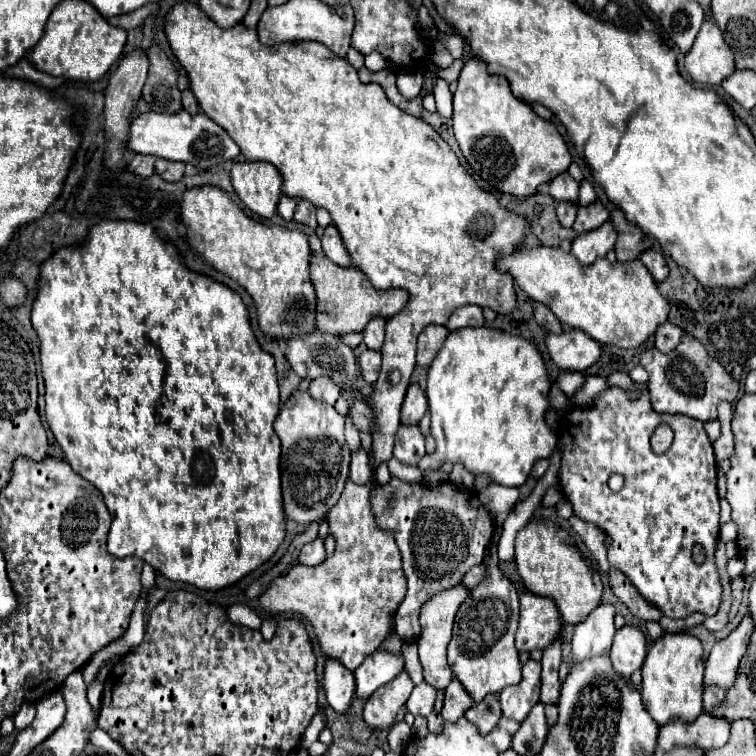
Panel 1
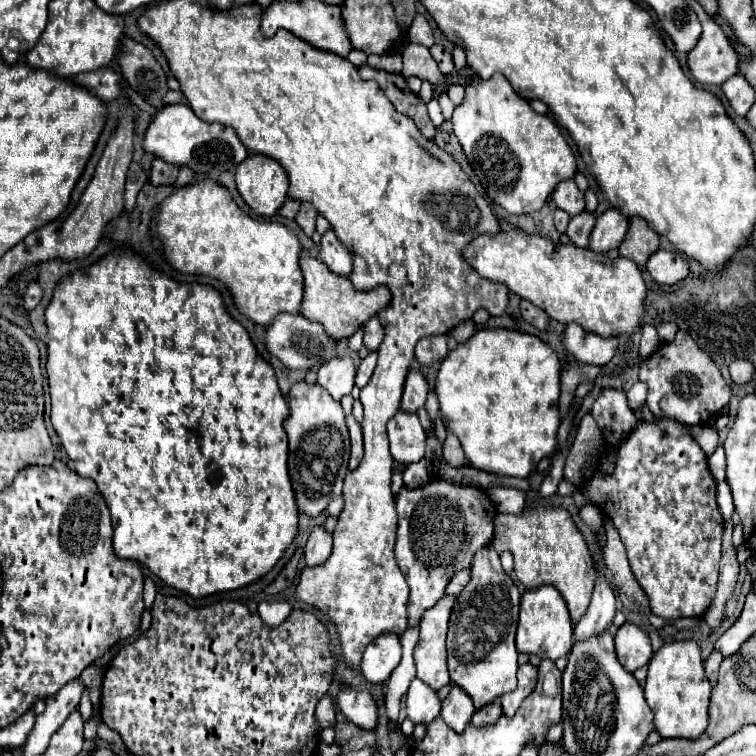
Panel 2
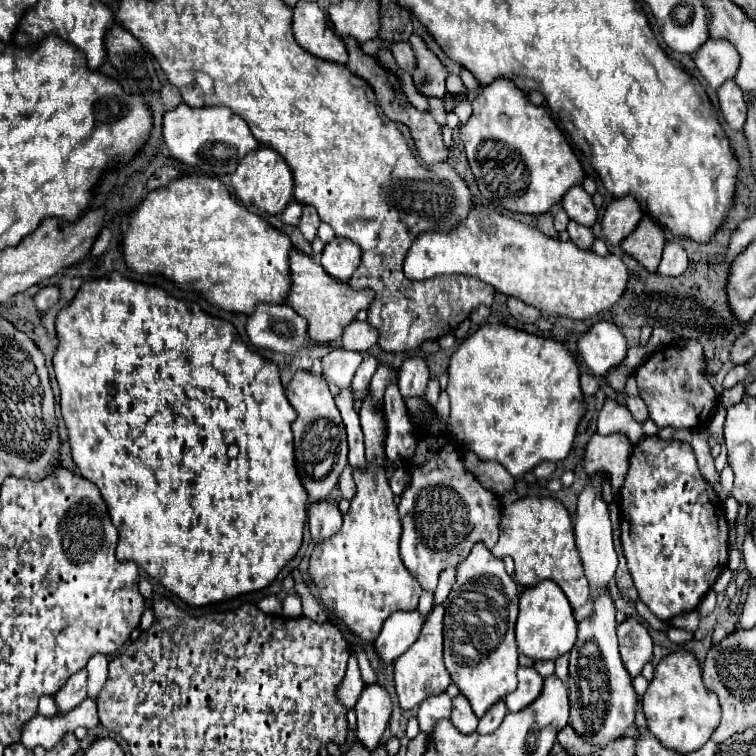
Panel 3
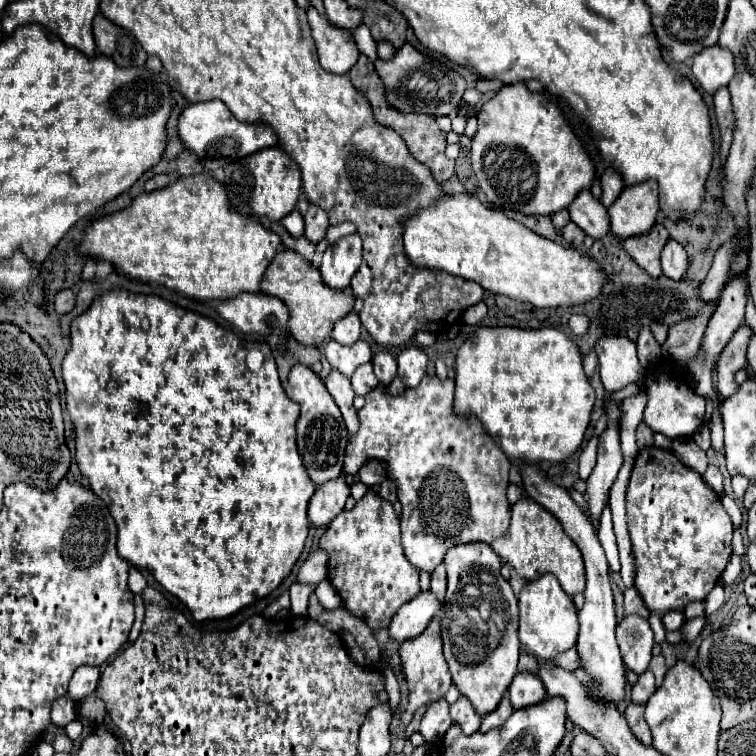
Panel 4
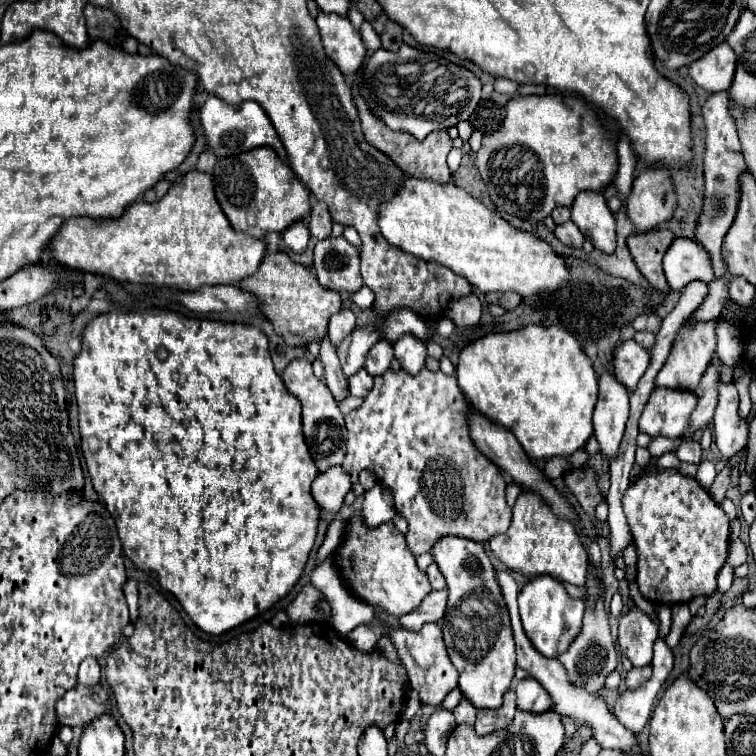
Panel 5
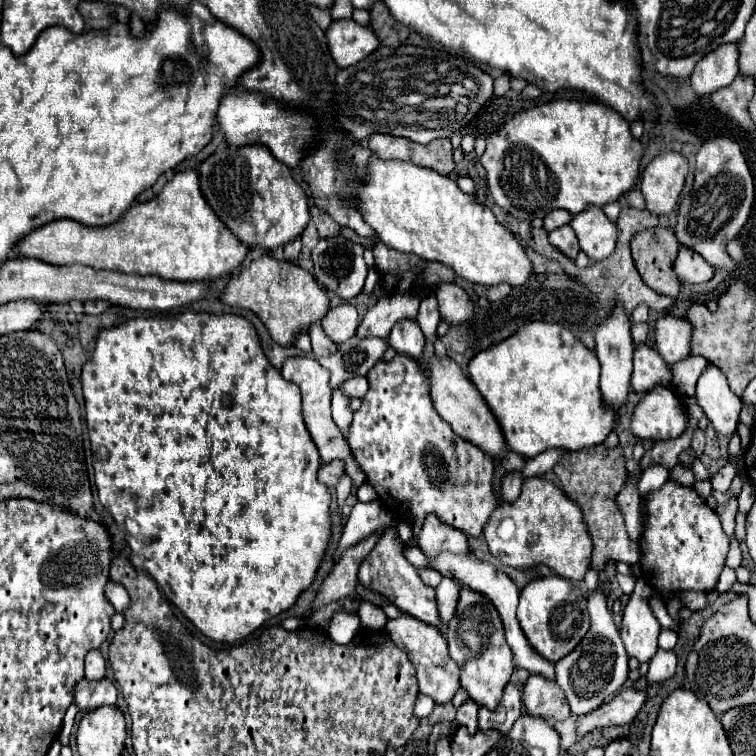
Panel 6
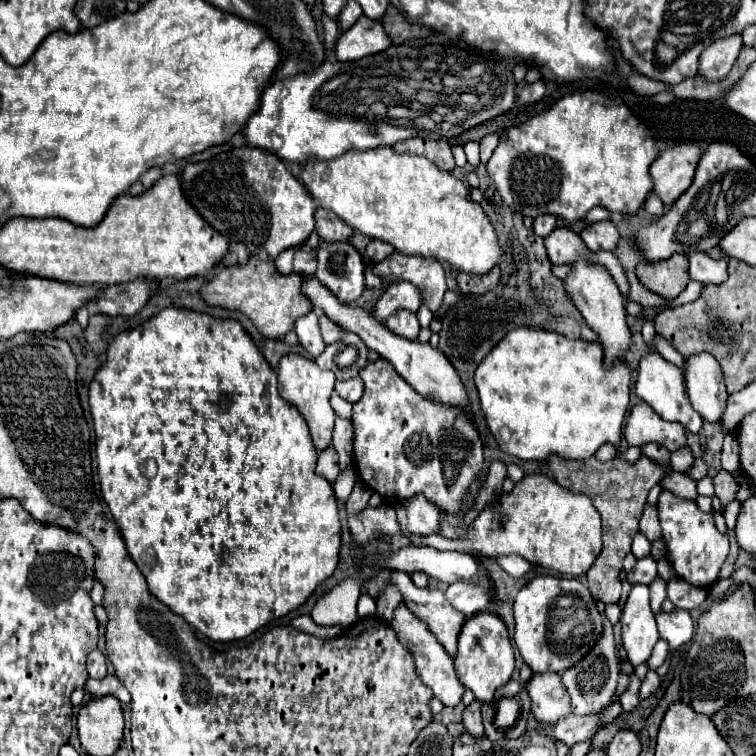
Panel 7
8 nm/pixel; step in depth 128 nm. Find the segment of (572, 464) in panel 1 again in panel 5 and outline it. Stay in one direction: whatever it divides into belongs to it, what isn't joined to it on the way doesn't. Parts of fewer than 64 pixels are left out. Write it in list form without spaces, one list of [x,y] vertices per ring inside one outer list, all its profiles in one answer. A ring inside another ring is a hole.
[[[666,470],[662,474],[648,472],[628,486],[622,502],[632,532],[632,542],[638,554],[636,580],[640,592],[652,604],[660,606],[690,602],[696,596],[710,596],[716,590],[716,574],[724,566],[728,556],[730,530],[724,510],[712,500],[708,490],[704,490],[694,478],[682,476],[678,470]]]

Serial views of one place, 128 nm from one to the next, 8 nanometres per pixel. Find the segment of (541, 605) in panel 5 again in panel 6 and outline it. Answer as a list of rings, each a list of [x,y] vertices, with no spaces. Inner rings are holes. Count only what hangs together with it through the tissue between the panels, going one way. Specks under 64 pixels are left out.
[[[560,576],[536,578],[530,584],[526,584],[524,590],[520,592],[520,604],[518,604],[518,622],[520,622],[520,628],[522,628],[524,636],[526,636],[526,640],[530,642],[530,646],[540,656],[544,656],[548,662],[558,662],[560,658],[570,654],[576,648],[576,644],[578,644],[578,636],[574,636],[572,640],[562,640],[562,638],[552,634],[552,626],[550,626],[552,614],[558,608],[562,608],[566,604],[572,604],[576,600],[576,596],[578,596],[578,592],[576,592],[574,584],[570,580],[560,578]]]

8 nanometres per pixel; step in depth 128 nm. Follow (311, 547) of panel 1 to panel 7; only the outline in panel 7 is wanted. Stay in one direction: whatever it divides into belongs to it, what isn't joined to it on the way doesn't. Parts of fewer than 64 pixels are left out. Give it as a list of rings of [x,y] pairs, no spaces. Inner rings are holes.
[[[332,446],[324,448],[318,456],[318,466],[316,466],[316,472],[320,476],[324,476],[328,482],[334,482],[336,476],[338,476],[338,454]]]

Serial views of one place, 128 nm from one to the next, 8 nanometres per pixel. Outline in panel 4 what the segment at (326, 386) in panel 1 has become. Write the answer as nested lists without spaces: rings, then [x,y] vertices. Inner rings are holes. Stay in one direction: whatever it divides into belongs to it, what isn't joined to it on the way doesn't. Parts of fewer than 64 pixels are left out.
[[[330,340],[324,348],[326,352],[326,358],[330,362],[332,368],[340,370],[344,376],[352,376],[354,370],[364,364],[364,362],[370,362],[370,346],[366,340],[358,340],[350,346],[342,346],[334,340]]]

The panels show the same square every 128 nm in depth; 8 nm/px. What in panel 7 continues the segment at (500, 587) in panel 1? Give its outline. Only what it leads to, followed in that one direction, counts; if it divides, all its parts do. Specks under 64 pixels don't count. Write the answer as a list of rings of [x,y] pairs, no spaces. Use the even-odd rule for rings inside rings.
[[[416,494],[406,500],[406,524],[404,532],[406,534],[434,534],[438,532],[438,520],[440,520],[440,510],[428,502],[422,494]],[[480,612],[474,618],[466,620],[460,632],[458,656],[454,658],[454,666],[458,680],[468,690],[472,690],[476,700],[480,702],[490,702],[494,698],[494,692],[510,680],[514,670],[514,652],[512,652],[508,628],[498,614]]]

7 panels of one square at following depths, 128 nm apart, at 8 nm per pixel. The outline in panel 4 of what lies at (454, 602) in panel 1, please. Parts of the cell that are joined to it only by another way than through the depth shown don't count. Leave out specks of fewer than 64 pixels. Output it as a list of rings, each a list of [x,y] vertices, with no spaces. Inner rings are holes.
[[[434,618],[420,636],[416,636],[412,640],[404,640],[400,644],[400,662],[402,662],[402,670],[406,674],[406,684],[408,684],[408,692],[410,692],[408,708],[406,708],[406,712],[400,714],[400,722],[402,722],[402,726],[408,726],[408,722],[412,720],[412,714],[416,712],[416,708],[444,698],[444,694],[448,692],[448,688],[452,684],[448,664],[442,656],[440,618]]]

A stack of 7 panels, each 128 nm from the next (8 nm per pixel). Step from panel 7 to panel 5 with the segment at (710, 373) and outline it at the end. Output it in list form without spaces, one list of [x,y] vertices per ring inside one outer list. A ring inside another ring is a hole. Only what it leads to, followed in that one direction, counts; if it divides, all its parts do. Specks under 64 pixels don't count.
[[[718,384],[718,406],[712,422],[716,446],[724,458],[732,458],[746,446],[748,422],[738,416],[738,390],[734,384]]]

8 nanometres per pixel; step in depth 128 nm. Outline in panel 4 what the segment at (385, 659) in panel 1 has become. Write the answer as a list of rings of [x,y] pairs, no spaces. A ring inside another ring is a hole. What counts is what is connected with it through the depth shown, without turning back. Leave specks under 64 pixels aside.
[[[430,590],[420,592],[416,598],[404,604],[404,608],[400,608],[400,612],[394,616],[388,628],[390,636],[398,642],[420,636],[440,608],[442,608],[442,602]]]

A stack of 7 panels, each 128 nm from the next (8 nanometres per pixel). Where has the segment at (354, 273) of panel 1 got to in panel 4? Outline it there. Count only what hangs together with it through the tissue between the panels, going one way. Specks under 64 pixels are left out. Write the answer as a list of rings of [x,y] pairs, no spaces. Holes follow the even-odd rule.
[[[280,250],[272,258],[260,282],[260,292],[276,296],[288,306],[290,312],[288,330],[292,338],[302,346],[318,346],[328,342],[332,334],[332,324],[354,308],[354,296],[344,294],[342,290],[324,288],[324,282],[320,280],[320,272],[292,250]]]

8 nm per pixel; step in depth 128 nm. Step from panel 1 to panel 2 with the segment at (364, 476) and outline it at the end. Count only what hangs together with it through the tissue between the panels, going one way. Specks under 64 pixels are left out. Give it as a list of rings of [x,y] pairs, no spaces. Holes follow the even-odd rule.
[[[350,414],[346,416],[346,426],[348,426],[348,432],[350,432],[350,442],[352,442],[352,454],[350,454],[350,468],[356,468],[362,460],[362,428],[360,424],[356,422],[356,418]]]

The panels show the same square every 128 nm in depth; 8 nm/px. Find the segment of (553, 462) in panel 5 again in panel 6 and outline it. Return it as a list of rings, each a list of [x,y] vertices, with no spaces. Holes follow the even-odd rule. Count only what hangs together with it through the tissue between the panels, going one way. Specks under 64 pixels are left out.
[[[520,472],[506,474],[506,478],[502,480],[502,500],[514,502],[520,496],[520,488],[522,488],[522,476],[520,476]]]

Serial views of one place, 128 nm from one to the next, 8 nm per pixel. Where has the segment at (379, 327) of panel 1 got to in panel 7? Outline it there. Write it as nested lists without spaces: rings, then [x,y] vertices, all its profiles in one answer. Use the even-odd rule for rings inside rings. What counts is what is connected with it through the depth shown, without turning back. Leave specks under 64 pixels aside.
[[[326,316],[320,318],[320,332],[322,332],[322,338],[326,344],[332,344],[344,336],[344,330],[338,324],[334,324],[332,320],[328,320]]]

